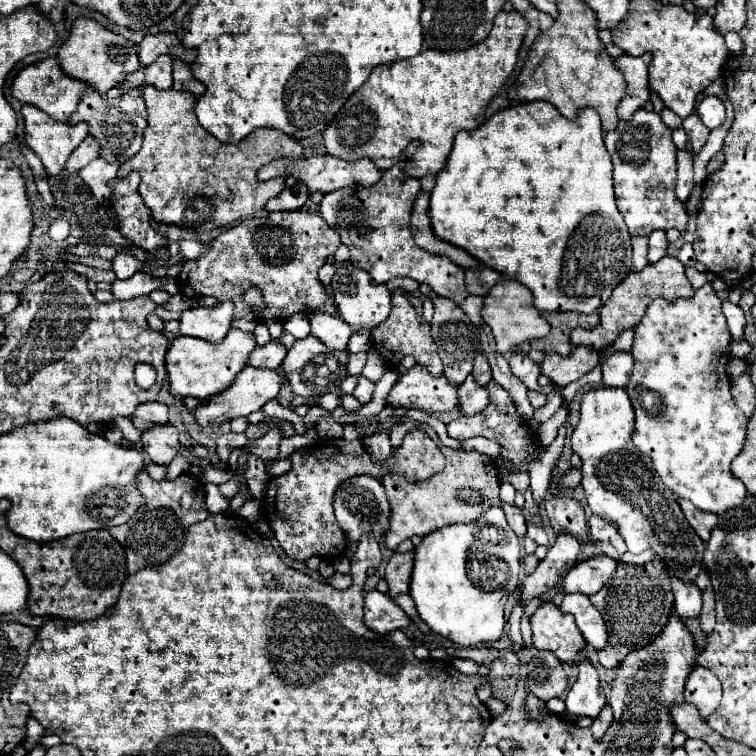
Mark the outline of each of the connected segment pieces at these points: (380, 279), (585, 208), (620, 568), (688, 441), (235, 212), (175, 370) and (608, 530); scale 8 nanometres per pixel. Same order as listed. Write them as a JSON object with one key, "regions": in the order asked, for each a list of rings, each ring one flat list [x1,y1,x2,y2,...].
{"regions":[[[409,179,401,189,391,189,381,183,375,183,373,187,353,187,353,191,335,191,333,195,323,197,319,205,319,213,331,227,337,227,337,233,341,235,341,243,345,243,351,251,351,263,359,269,369,271,375,283,387,283,393,277,411,277,417,283,429,285,439,297,449,297,457,305,461,305,463,311,469,315,471,323,481,331,481,347,485,357,489,359,493,379,513,397,519,415,523,419,529,419,533,415,533,407,527,399,527,387,517,377,513,377,505,357,493,351,493,333,479,315,483,307,483,297,475,297,467,293,464,282,465,270,451,263,449,257,429,255,427,251,421,251,413,243,413,235,409,231,409,217,419,189,421,189,419,181]],[[531,101,519,103,515,107,507,107,491,115,483,125,473,131,461,131,455,137,453,151,447,159,447,165,437,173,435,187,429,199,429,219,433,225,433,233,437,239,447,241,455,247,465,249,471,257,483,263,489,269,495,269,511,279,517,279,533,293,533,305,539,311,577,311,577,313,593,313,595,309,603,307,609,299,611,291,631,273,631,235,627,233,625,221,615,207,613,195,613,179,611,179,611,157,603,145,603,131,601,119,593,107,585,107,577,113,575,119,563,117,553,105,545,101]],[[653,557,645,565,627,565,619,561,615,575,607,581,607,587,591,595,591,601,603,615,609,633,607,647,599,651,599,661,607,669,617,667,617,663,625,659,627,653,647,647,657,637,657,633,663,631,673,609,673,593,669,577,659,557]],[[711,283,695,291,691,299,677,299,669,303,655,299,641,323,635,327,635,341,631,355,635,359,631,381,625,391,635,411,633,443,639,451,647,453,655,465,657,475,673,491,675,497,689,499,695,507,707,513,723,515,743,503,745,485,731,475,731,461,743,451,747,435,747,417,733,403,731,381,725,371,729,361,731,335,721,311,721,299,715,295]],[[143,87,143,99,147,105,143,147,129,163,119,167,117,177,123,179,131,171,139,171,139,195,157,223,207,233,207,229,211,231,227,227,233,221,249,219,285,187,285,179,257,181,255,175,259,167,273,159,299,159,303,155,301,143,273,129,257,129,237,145,221,143,197,123,193,111,195,97,187,91,157,91,155,87]],[[229,329,221,343,205,343,193,337,175,337,165,353,165,367,169,379,169,393,175,397,195,397,199,401,221,393,233,383,237,373,245,367,245,359,255,349,253,333,243,333,239,329]],[[591,515,587,525,589,525,593,541,609,541,613,547,618,548,619,553,624,554,627,551,623,537,619,535,619,531,613,523,605,523,605,519,601,519,597,515]]]}

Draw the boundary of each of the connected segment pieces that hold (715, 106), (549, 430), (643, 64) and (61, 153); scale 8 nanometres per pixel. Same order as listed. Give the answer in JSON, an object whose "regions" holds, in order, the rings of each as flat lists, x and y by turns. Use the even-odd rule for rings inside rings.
{"regions":[[[705,97,697,107,697,115,705,123,705,127,715,129,715,127,723,125,723,121,725,121,725,107,723,107,721,99]],[[571,401,563,403,561,409,559,409,559,411,549,419,549,421,541,423,537,437,541,439,541,445,543,445,543,447,547,447,547,445,553,443,553,439,557,437,557,429,567,421,567,415,569,415,569,403,571,403]],[[647,53,641,55,641,57,621,55,619,59,615,59,617,69,623,73,623,77,627,81,625,97,617,105,617,115,623,121,629,121,633,117,633,113,637,109,641,109,645,105,645,101,649,99,649,95,651,95,649,81,647,81,649,63,651,63,651,55,647,55]],[[23,105,21,113,25,119,27,145,39,155,49,177,59,175,69,155,87,137,85,123,77,123,73,127,67,123,57,123,33,105]]]}

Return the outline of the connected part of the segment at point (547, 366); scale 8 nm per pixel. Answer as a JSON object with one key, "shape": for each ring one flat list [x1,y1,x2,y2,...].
{"shape":[[573,347,567,357,561,357,557,353,547,355,541,363,543,375,551,379,551,383,565,387,585,373,589,373,593,367,599,365,599,351,587,349,587,347]]}

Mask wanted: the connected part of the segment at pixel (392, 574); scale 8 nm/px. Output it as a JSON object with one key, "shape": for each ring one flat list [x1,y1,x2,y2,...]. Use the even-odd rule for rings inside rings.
{"shape":[[395,553,389,559,389,563,387,563,387,585,389,585,391,597,409,591,411,569,413,569,413,553]]}

